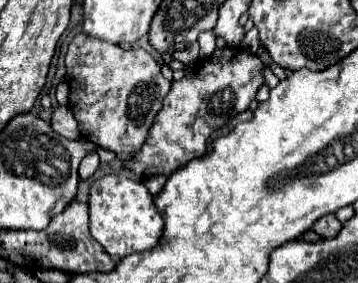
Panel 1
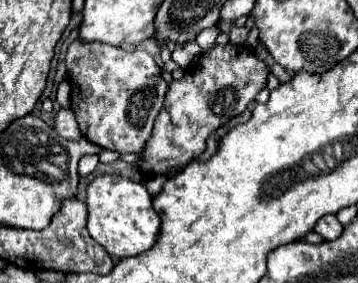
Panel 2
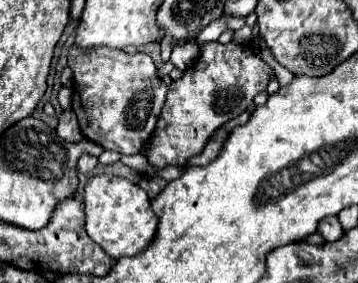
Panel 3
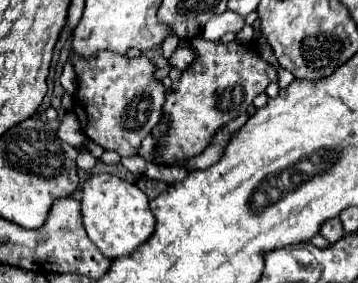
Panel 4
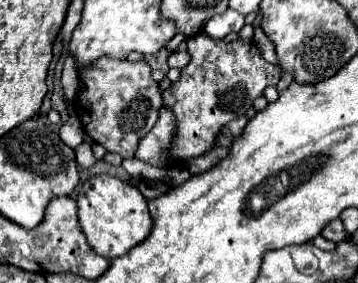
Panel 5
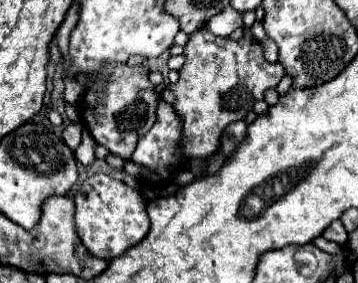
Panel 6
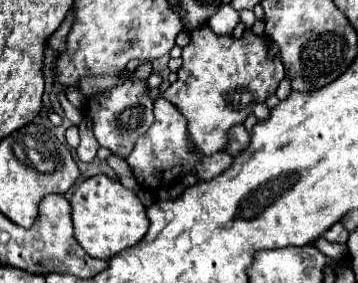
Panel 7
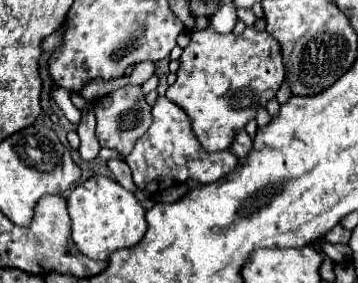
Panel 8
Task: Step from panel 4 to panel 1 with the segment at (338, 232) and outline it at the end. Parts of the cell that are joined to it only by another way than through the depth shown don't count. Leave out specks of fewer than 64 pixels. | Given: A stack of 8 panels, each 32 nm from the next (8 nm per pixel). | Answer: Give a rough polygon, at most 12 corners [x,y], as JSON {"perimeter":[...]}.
{"perimeter":[[334,214],[316,220],[312,230],[332,238],[342,224]]}

